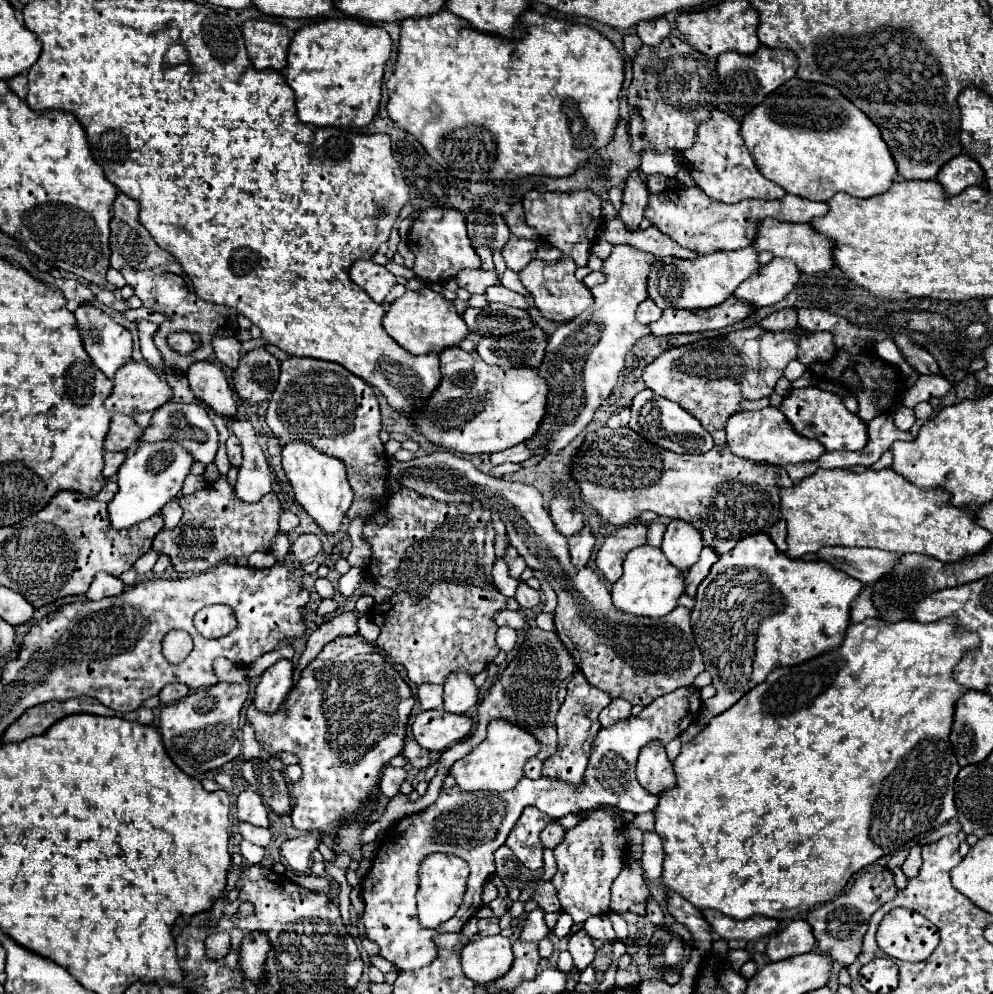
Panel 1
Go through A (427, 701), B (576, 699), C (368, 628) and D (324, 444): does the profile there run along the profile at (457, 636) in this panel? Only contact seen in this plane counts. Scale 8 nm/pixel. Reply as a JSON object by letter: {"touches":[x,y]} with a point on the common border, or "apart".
{"A":{"touches":[430,683]},"B":"apart","C":{"touches":[377,626]},"D":{"touches":[386,502]}}

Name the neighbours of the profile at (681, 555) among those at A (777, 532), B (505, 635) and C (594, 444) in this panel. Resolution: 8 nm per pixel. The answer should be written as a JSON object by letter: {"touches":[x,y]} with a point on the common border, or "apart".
{"A":"apart","B":"apart","C":{"touches":[692,525]}}

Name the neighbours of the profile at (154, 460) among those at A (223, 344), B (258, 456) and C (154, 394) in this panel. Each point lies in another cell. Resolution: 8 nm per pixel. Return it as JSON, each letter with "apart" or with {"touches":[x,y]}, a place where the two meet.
{"A":"apart","B":"apart","C":"apart"}

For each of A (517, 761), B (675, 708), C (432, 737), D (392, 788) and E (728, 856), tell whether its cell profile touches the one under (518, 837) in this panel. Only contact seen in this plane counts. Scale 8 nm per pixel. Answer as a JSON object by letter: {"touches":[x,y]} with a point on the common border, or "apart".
{"A":"apart","B":{"touches":[521,813]},"C":"apart","D":"apart","E":"apart"}

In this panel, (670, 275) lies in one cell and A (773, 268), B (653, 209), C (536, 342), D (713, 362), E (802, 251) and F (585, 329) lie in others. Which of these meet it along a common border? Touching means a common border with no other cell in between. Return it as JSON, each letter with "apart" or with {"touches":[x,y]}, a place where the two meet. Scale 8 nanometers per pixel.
{"A":{"touches":[744,280]},"B":{"touches":[723,250]},"C":"apart","D":"apart","E":{"touches":[754,249]},"F":{"touches":[647,278]}}

